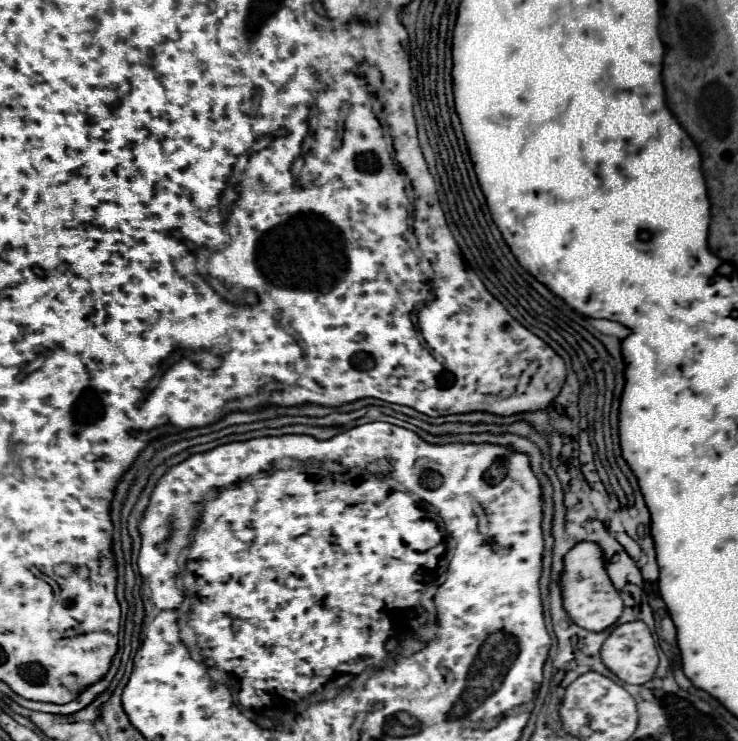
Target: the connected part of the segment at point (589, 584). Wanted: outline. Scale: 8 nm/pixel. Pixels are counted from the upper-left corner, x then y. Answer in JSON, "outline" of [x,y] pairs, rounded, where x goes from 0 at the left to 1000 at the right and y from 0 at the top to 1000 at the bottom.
{"outline":[[[802,730],[780,733],[764,752],[764,771],[759,779],[762,811],[770,833],[799,852],[818,852],[832,843],[843,827],[843,808],[818,768],[818,746]]]}

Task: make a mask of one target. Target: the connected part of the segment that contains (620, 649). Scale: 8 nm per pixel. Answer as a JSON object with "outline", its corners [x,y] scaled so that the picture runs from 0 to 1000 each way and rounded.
{"outline":[[[862,838],[864,849],[859,849],[856,854],[827,854],[827,860],[818,865],[813,887],[818,892],[818,897],[846,922],[856,922],[856,924],[873,924],[878,922],[889,903],[892,903],[892,881],[889,881],[889,870],[883,862],[883,854],[878,849],[878,843],[873,838]]]}

